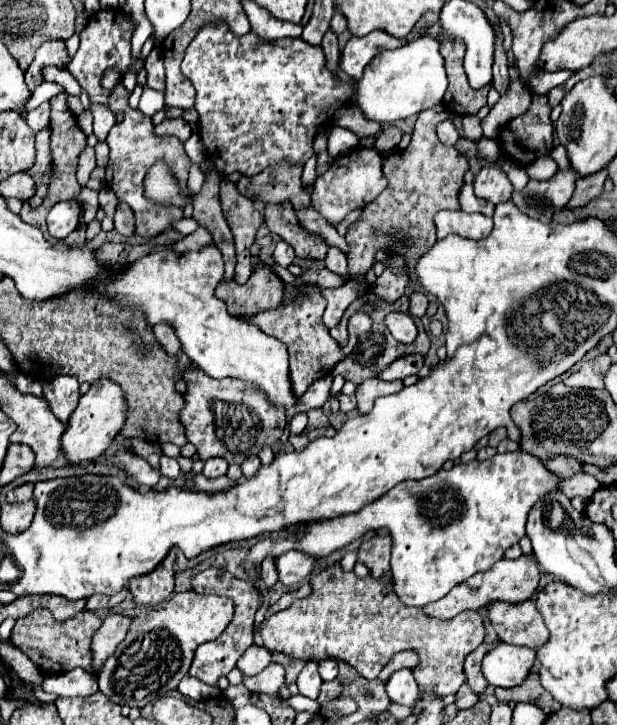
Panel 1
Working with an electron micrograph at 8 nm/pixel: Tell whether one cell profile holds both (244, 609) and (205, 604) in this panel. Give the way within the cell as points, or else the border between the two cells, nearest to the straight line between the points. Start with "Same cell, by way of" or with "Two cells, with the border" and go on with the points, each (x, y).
Two cells, with the border (221, 634), (234, 617), (235, 602), (227, 596), (220, 596), (216, 593), (202, 594), (192, 590)

